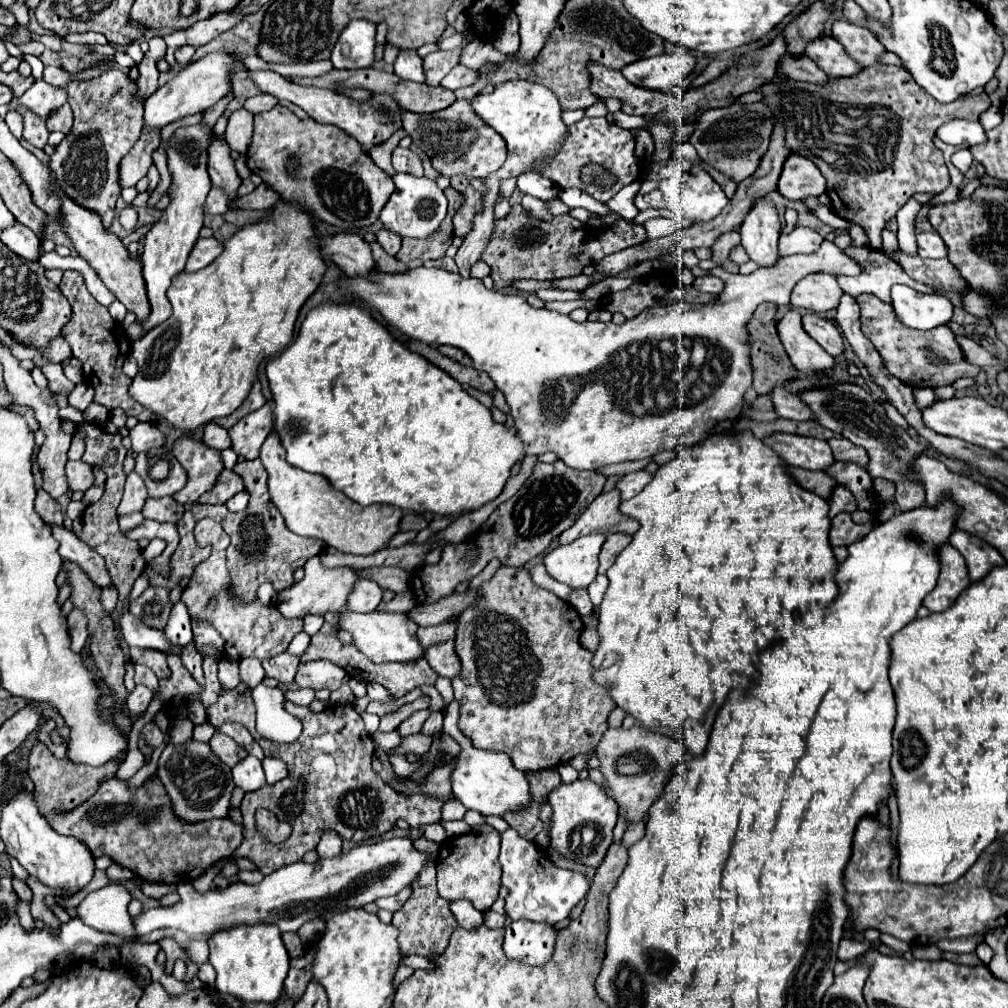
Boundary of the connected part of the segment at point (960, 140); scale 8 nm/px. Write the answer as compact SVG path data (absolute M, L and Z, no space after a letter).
M951 120L937 130L937 136L953 146L975 146L987 140L981 124L971 120Z

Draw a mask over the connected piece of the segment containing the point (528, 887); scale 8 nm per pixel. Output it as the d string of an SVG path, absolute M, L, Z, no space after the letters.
M513 828L501 834L499 862L503 866L503 886L509 888L509 896L505 898L505 914L509 920L557 924L569 916L571 908L577 906L591 888L591 880L583 872L553 866L547 852L521 838Z

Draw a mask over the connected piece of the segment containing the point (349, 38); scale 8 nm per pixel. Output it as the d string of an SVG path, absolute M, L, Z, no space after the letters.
M351 20L347 28L341 32L333 52L331 62L333 68L353 70L353 68L369 68L375 62L375 34L377 24L369 20Z

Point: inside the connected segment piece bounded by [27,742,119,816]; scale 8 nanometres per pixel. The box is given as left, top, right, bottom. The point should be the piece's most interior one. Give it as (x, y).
(60, 785)

